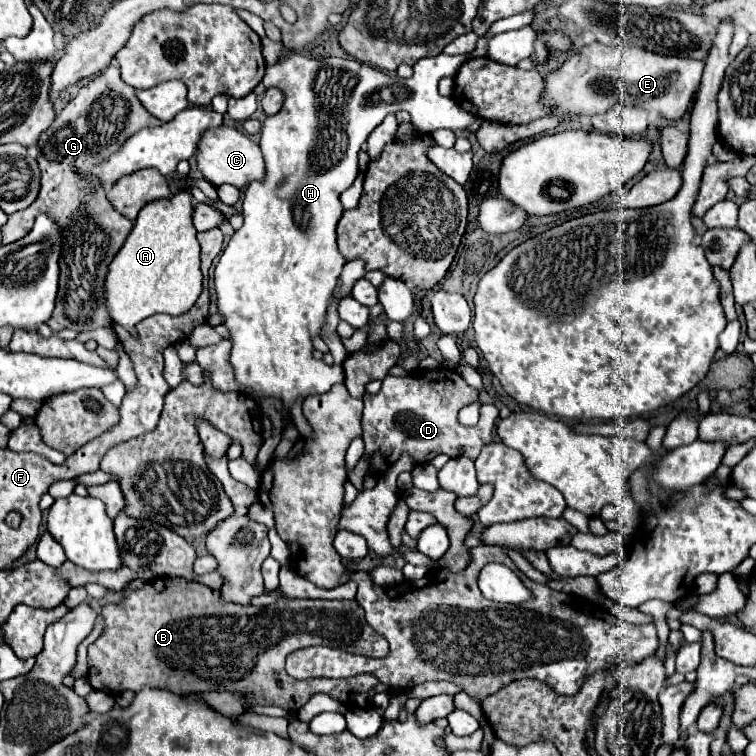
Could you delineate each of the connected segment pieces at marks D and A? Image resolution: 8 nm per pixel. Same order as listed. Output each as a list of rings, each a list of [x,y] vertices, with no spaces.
[[[451,368],[421,370],[419,376],[387,376],[377,394],[363,396],[362,413],[363,440],[365,456],[371,460],[369,474],[381,476],[391,468],[391,462],[399,454],[409,452],[417,464],[429,462],[431,454],[467,456],[475,460],[481,446],[493,442],[493,426],[499,416],[495,404],[479,402],[479,422],[473,428],[465,428],[457,422],[457,414],[463,406],[479,402],[479,390],[471,388],[457,372]]]
[[[179,192],[169,200],[149,202],[139,212],[133,232],[127,236],[125,244],[109,264],[109,270],[105,276],[105,308],[113,318],[113,322],[123,326],[131,336],[137,334],[135,326],[153,314],[181,316],[183,312],[189,312],[195,300],[199,298],[199,292],[203,292],[199,242],[195,238],[197,230],[191,222],[191,214],[193,214],[193,196],[189,192]]]

